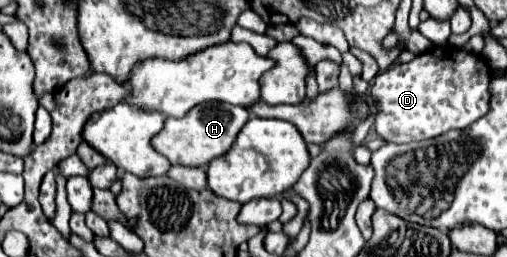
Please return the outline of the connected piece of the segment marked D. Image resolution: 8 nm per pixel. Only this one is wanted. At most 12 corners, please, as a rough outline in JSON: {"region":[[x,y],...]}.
{"region":[[433,46],[379,72],[375,130],[413,142],[489,110],[483,56]]}

